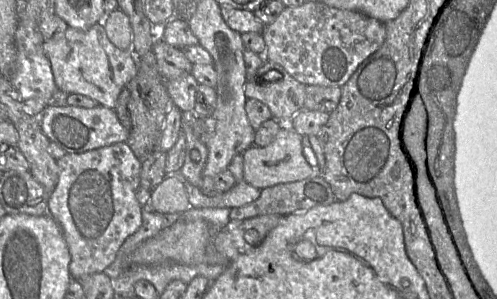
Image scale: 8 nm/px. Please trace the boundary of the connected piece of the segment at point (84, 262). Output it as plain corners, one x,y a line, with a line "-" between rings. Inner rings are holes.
120,142
84,153
66,153
57,164
59,180
48,196
48,213
63,231
71,256
69,271
72,280
92,273
109,272
114,268
123,242
142,225
142,206
136,195
141,186
142,160
135,156
127,143

